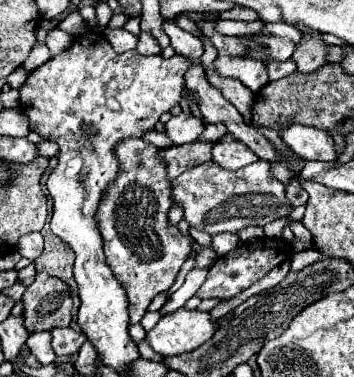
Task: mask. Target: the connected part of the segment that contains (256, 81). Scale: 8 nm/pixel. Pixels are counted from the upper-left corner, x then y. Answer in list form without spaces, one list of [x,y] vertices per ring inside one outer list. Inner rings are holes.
[[[216,57],[214,67],[222,77],[240,79],[254,93],[260,91],[260,87],[268,83],[268,71],[264,63],[260,63],[258,59],[220,59]]]

